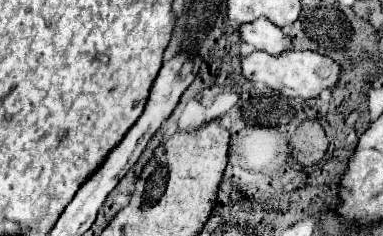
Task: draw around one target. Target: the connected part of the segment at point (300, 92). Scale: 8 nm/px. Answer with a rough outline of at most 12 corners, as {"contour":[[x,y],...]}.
{"contour":[[253,51],[243,75],[285,97],[317,99],[341,65],[315,51]]}

